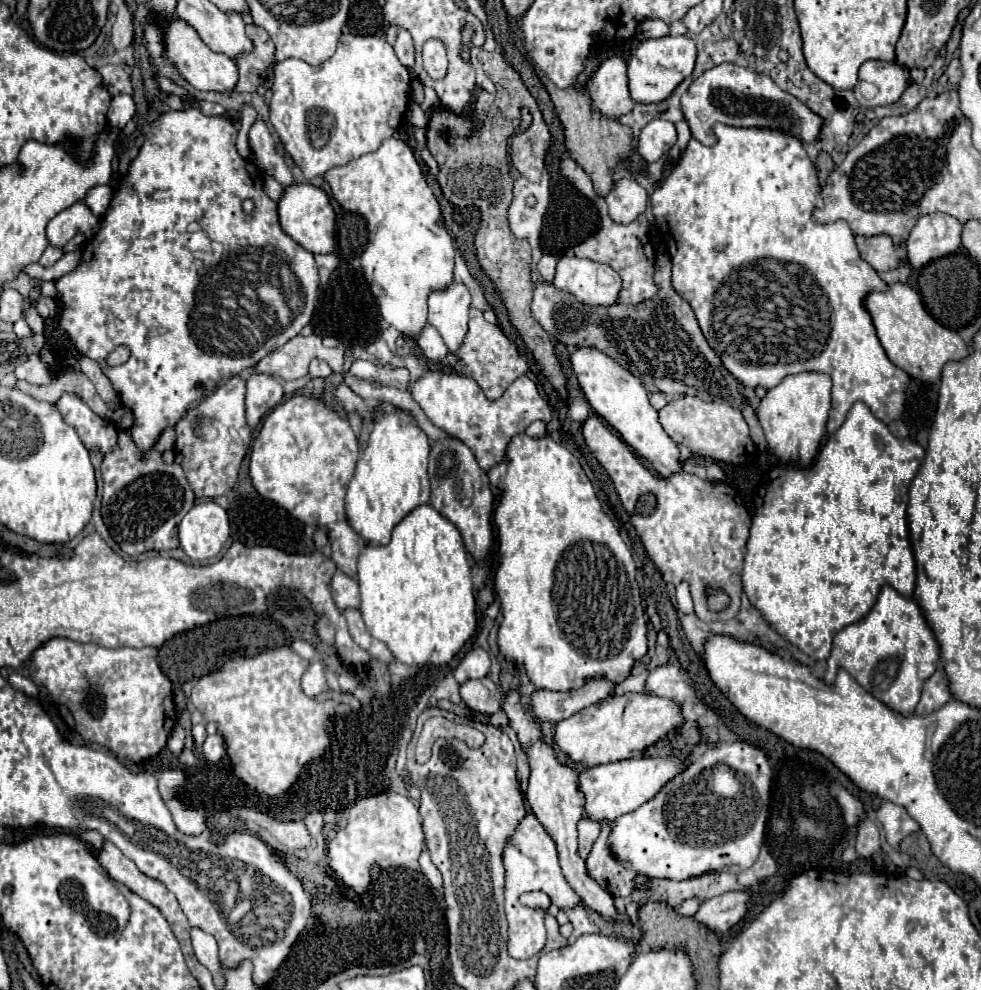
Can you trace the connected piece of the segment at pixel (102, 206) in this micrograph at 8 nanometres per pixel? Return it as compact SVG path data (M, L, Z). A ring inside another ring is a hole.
M96 186L92 190L88 190L84 202L88 204L90 210L93 210L93 214L98 218L102 218L105 214L110 200L112 200L112 188L110 186Z

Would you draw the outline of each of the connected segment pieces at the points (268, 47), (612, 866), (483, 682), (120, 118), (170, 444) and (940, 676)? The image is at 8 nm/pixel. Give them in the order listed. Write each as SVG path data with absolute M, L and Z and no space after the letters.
M250 24L246 26L246 32L248 32L248 38L252 40L254 48L252 52L244 52L244 56L236 56L234 64L238 66L238 84L234 88L236 94L244 94L244 92L256 92L264 78L268 76L268 66L272 66L276 60L274 60L274 44L270 40L270 36Z
M606 820L602 824L600 838L592 846L590 856L586 858L588 874L612 896L630 896L636 890L636 872L630 868L624 868L616 856L612 856L612 850L608 848L608 832L612 832L612 822Z
M486 676L478 680L466 680L460 684L460 698L466 706L482 714L494 714L500 710L500 688Z
M120 94L120 96L112 98L110 110L108 110L108 122L112 126L122 128L126 122L130 122L134 118L134 114L136 114L136 104L134 104L132 96Z
M166 428L166 430L160 434L160 438L156 440L154 448L156 448L158 452L164 452L164 450L174 448L174 442L176 442L176 432L174 432L174 428Z
M938 666L938 670L932 674L932 678L926 680L920 702L916 706L916 714L932 714L936 708L944 706L948 700L952 698L950 686L948 686L948 676L944 672L942 666Z

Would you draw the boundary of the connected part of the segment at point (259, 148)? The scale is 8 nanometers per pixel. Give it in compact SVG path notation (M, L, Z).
M256 120L248 132L248 144L250 150L256 156L256 166L258 170L266 172L266 176L272 176L274 180L278 180L282 186L290 186L294 182L290 168L286 166L284 158L276 152L276 144L274 138L266 126L264 120Z

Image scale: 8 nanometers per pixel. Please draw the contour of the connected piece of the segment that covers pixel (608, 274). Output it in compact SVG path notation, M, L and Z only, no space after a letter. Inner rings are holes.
M564 254L558 260L556 278L552 284L560 290L570 292L572 296L576 296L580 302L584 302L588 306L612 306L612 304L616 304L618 292L622 288L620 276L608 264L600 264L600 262L586 260L586 258L576 258L574 254Z

